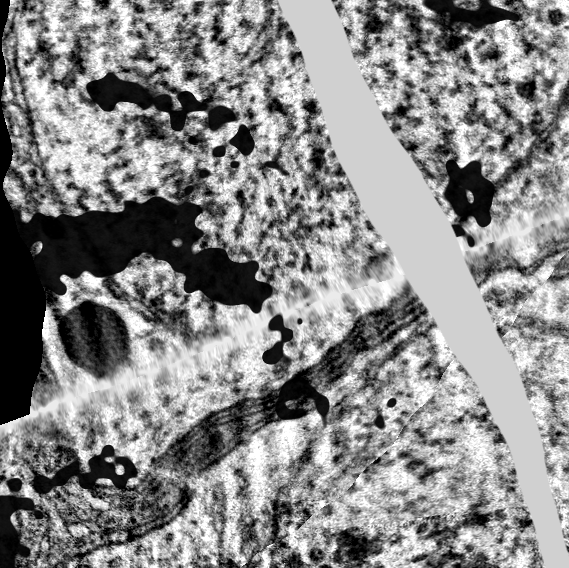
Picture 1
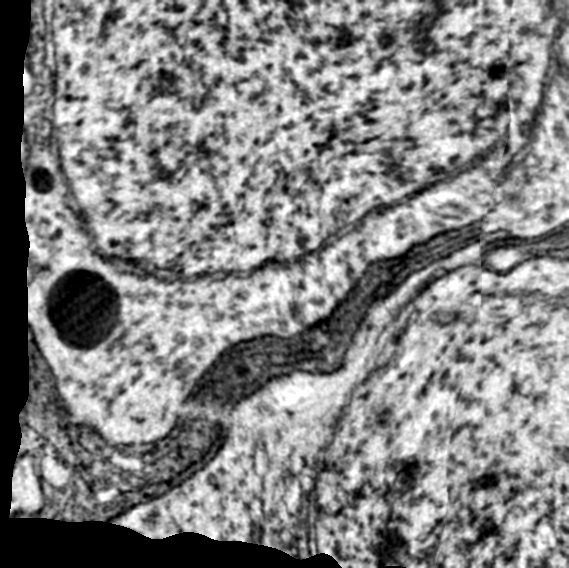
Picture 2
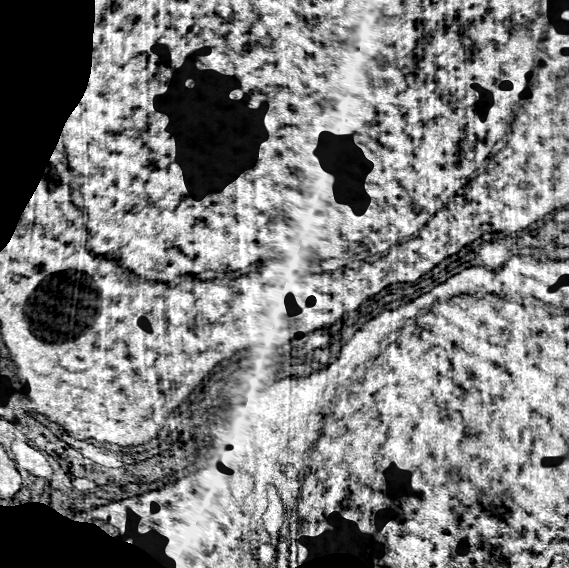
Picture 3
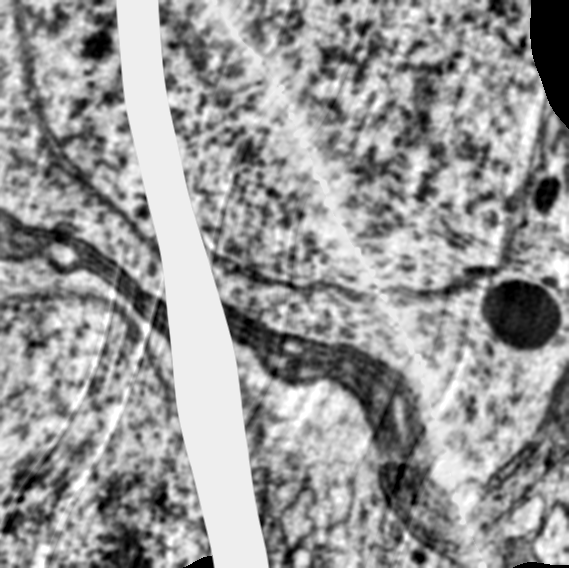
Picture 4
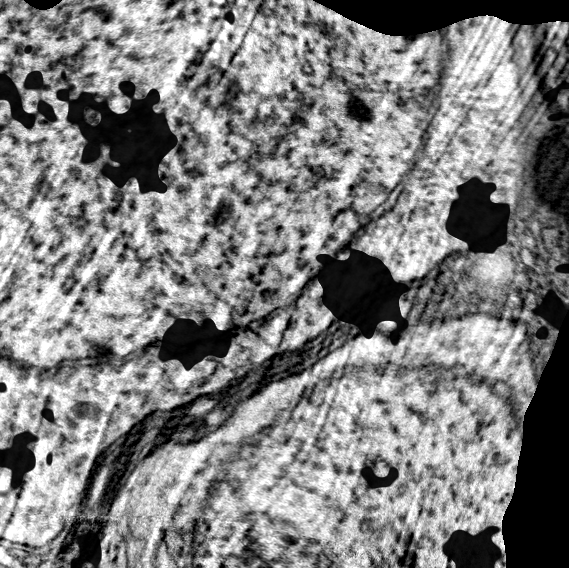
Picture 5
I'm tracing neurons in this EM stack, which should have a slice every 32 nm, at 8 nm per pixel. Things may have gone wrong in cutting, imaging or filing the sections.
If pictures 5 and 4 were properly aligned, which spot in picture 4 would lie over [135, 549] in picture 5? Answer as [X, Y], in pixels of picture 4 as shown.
[340, 500]

